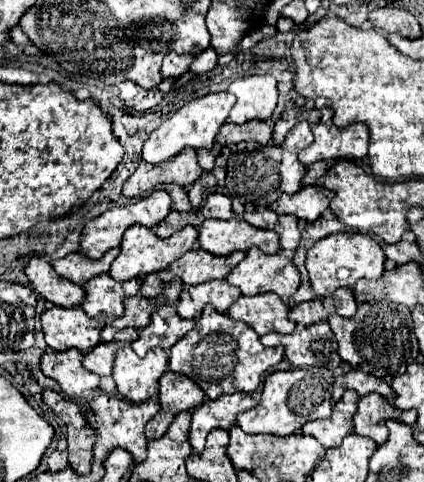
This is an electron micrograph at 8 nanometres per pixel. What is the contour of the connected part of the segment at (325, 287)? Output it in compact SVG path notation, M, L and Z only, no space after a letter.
M333 233L317 241L305 257L309 281L315 297L329 297L339 287L353 287L359 279L379 279L383 275L385 253L381 245L363 233Z

